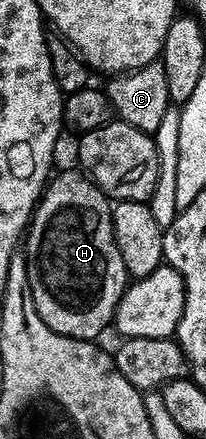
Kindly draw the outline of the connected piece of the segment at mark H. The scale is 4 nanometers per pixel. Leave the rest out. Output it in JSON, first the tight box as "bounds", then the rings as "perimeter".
{"bounds":[23,168,127,340],"perimeter":[[[74,168],[56,174],[48,179],[23,238],[31,296],[35,300],[39,316],[43,316],[43,320],[55,332],[72,338],[97,340],[104,332],[105,325],[108,327],[112,323],[113,313],[117,311],[121,294],[127,285],[123,256],[119,256],[119,248],[113,235],[111,202],[89,179],[89,175],[80,169]]]}

